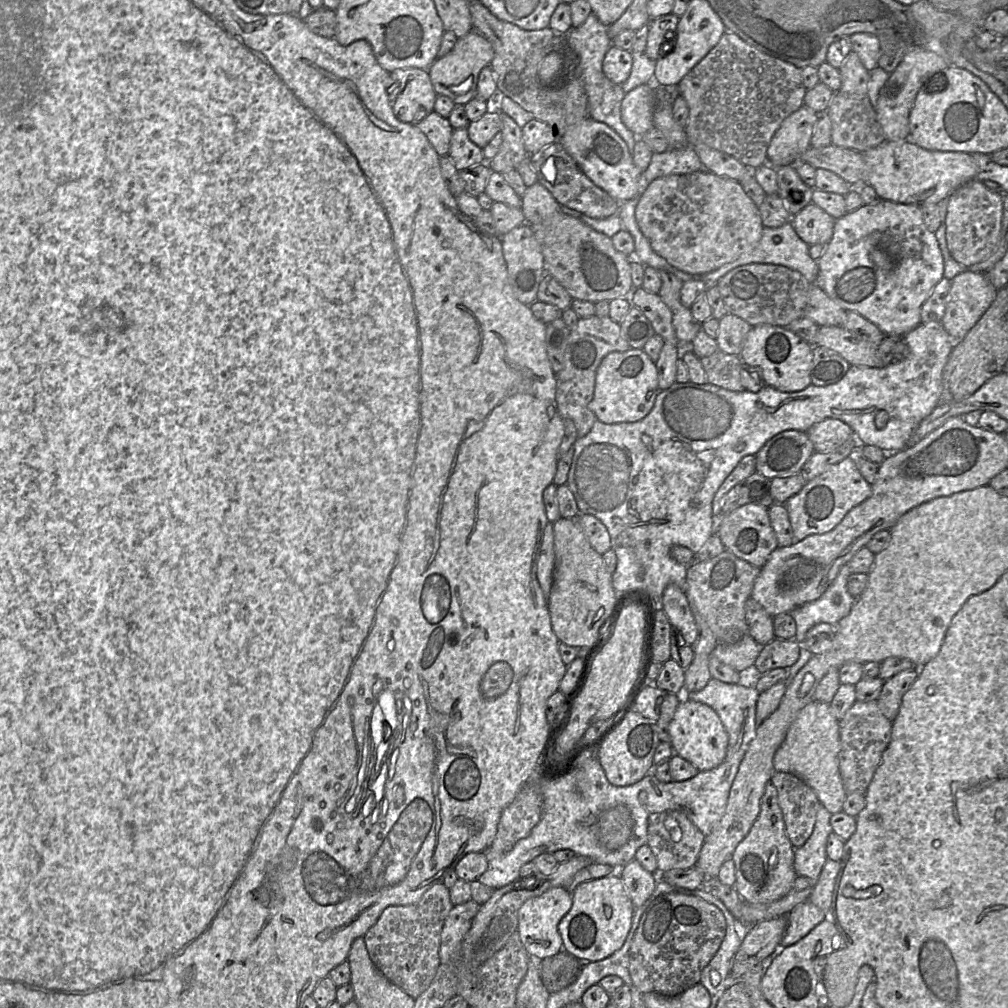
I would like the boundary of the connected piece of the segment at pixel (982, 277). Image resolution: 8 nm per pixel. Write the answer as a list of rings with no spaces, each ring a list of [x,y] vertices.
[[[966,270],[951,280],[941,323],[954,342],[967,335],[994,301],[997,292],[985,273]]]

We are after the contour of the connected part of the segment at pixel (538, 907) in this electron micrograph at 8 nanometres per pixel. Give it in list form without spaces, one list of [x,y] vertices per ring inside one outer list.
[[[554,887],[522,904],[518,911],[517,931],[531,958],[542,960],[563,949],[563,940],[558,931],[558,924],[571,909],[572,902],[572,894],[565,887]]]

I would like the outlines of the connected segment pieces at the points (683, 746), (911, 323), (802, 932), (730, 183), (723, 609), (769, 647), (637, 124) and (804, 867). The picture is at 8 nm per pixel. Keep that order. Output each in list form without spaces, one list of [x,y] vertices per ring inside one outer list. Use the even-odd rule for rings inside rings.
[[[682,697],[669,724],[669,735],[674,754],[690,762],[699,771],[712,770],[725,759],[728,734],[717,713],[706,704]]]
[[[881,200],[877,204],[862,205],[858,209],[846,213],[842,217],[835,220],[834,231],[831,240],[826,245],[818,263],[818,284],[826,294],[833,299],[840,307],[846,311],[854,311],[873,322],[886,336],[895,336],[902,338],[905,334],[921,324],[921,309],[924,302],[931,294],[935,285],[944,277],[944,261],[941,254],[935,233],[930,232],[923,221],[921,208],[916,204],[902,204],[887,200]],[[873,248],[881,248],[894,260],[894,267],[891,271],[883,271],[879,269],[870,259],[870,253]]]
[[[806,901],[797,905],[787,914],[788,924],[780,947],[789,947],[806,936],[813,928],[825,920],[825,913]]]
[[[702,169],[688,174],[656,178],[643,185],[635,209],[636,222],[651,248],[670,265],[689,274],[706,274],[753,250],[762,236],[759,207],[747,196],[742,185],[728,177]]]
[[[725,549],[716,557],[706,561],[693,561],[687,567],[685,594],[693,612],[697,612],[707,622],[713,632],[717,643],[733,644],[748,634],[745,606],[751,597],[754,582],[760,573],[761,568],[756,567],[747,561],[738,558],[736,555]]]
[[[774,638],[764,645],[754,663],[748,669],[747,678],[753,682],[753,687],[757,678],[762,674],[776,668],[789,668],[799,658],[801,645],[795,639]]]
[[[643,84],[624,95],[621,103],[621,120],[635,136],[641,137],[653,125],[655,84]]]
[[[820,806],[813,831],[805,844],[794,850],[793,867],[798,877],[807,877],[816,883],[824,864],[827,861],[826,843],[833,832],[831,813]]]

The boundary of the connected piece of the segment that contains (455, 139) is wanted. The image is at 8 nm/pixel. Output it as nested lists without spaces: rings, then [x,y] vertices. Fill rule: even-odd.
[[[467,128],[453,129],[448,156],[458,171],[486,162],[483,149],[469,139]]]

